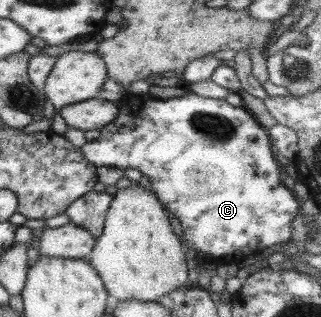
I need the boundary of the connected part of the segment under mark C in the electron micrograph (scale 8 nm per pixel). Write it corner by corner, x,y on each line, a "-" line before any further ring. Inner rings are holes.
189,92
169,99
154,98
137,112
121,112
121,106
118,108
119,126
115,122
106,124
100,130
100,137
96,141
87,141
80,150
86,160
96,167
139,169
174,221
186,250
201,251
216,259
218,264
236,267
245,258
263,249
292,243
291,222
295,221
302,204
290,189
283,186
283,167
277,161
269,133
244,106
234,107
225,99
-
153,140
154,157
149,156

